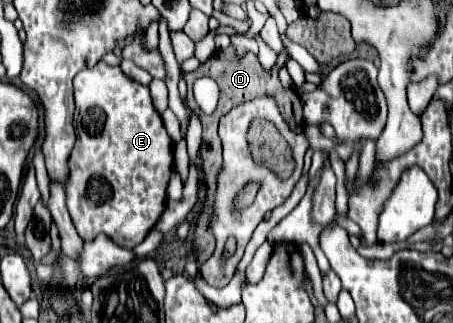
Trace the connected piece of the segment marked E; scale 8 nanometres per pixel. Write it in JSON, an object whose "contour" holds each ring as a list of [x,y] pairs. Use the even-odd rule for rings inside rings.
{"contour":[[[99,62],[97,66],[93,68],[85,68],[81,70],[75,80],[75,118],[73,118],[73,126],[75,126],[75,136],[77,136],[77,142],[75,142],[75,148],[71,152],[71,158],[69,158],[69,168],[71,168],[71,178],[65,186],[65,192],[67,192],[67,208],[69,208],[69,214],[73,218],[73,224],[79,232],[79,236],[83,240],[95,240],[95,236],[99,234],[107,234],[109,238],[113,238],[113,242],[117,242],[119,246],[123,248],[135,248],[137,244],[141,244],[145,240],[145,236],[153,230],[153,226],[159,222],[159,218],[163,216],[165,208],[167,208],[167,186],[169,186],[169,178],[171,178],[171,172],[173,172],[173,142],[163,126],[163,120],[161,120],[161,114],[155,110],[153,102],[151,102],[151,94],[149,94],[149,88],[135,82],[133,78],[125,76],[121,72],[119,66],[109,66],[105,62]]]}

